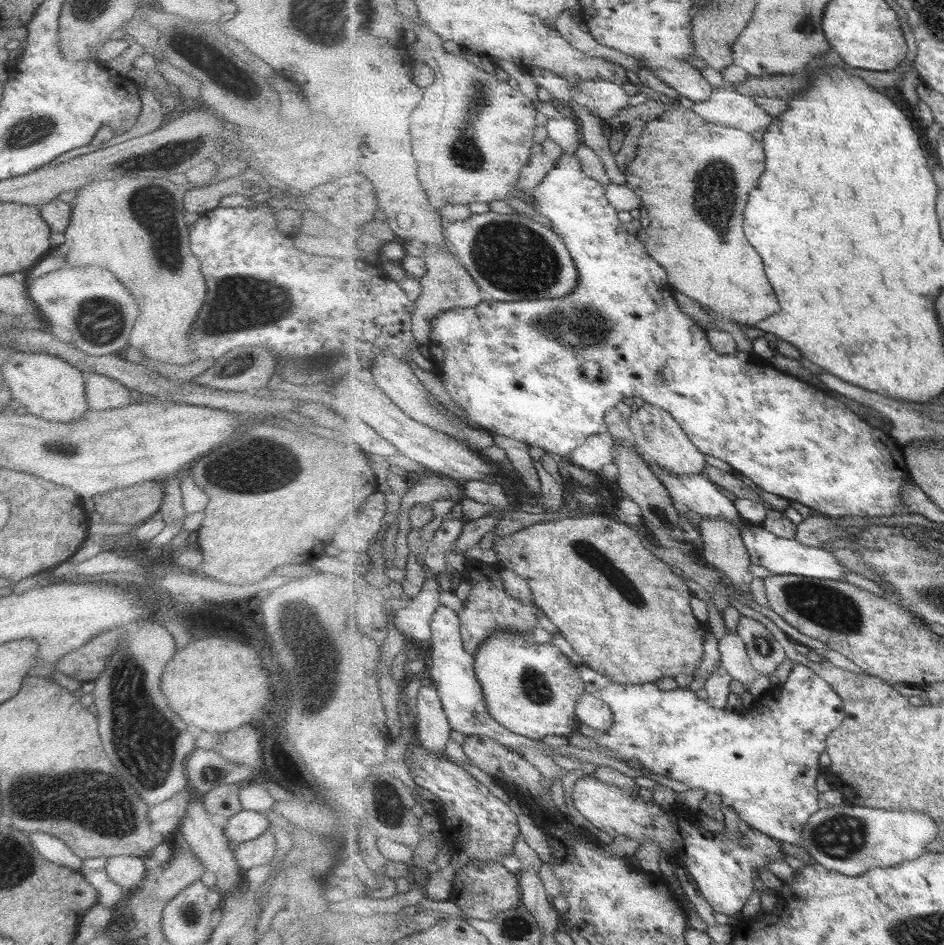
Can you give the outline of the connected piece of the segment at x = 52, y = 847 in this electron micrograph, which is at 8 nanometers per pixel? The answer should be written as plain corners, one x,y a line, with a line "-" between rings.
32,832
30,842
46,860
80,872
83,866
82,858
76,856
63,840
48,833

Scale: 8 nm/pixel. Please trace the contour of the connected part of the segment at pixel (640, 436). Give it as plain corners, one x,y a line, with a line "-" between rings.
653,404
644,405
634,413
629,422
630,429
636,437
636,446
654,458
660,466
679,475
702,474
707,470
706,456
688,437
682,425
676,421
672,413

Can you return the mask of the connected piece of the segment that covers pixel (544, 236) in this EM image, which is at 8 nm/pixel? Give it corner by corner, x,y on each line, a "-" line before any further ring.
520,213
474,214
458,223
448,223
448,240
455,254
463,261
470,274
478,281
491,300
508,302
563,297
569,295
579,283
580,271
568,245
553,229

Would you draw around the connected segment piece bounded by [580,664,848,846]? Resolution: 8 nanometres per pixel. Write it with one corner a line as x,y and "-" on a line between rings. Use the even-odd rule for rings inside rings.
586,664
580,666
581,673
584,680
587,682
587,690
594,697
600,697
604,699
612,711
615,714
616,724
609,729
608,732
602,732
603,736
594,738
596,742
609,751
614,751
620,760
627,762
628,760
639,760
642,762
644,768
652,770
654,774
663,774
670,778
684,782
692,789
703,788
707,792
715,792
722,796
724,804
731,806
735,812
746,823
754,828
760,829
762,832
772,835
774,838
783,842
790,842
790,844
801,845
804,844
804,833
808,823
811,822
811,818
820,812
820,798
821,792
819,789
818,779
819,776
825,771
823,761
825,760
826,753
828,752
828,735
835,731
837,728
843,726
844,720
847,719
847,708
844,703
843,697
839,692
836,692
825,678
818,676
818,672
812,668
797,664
789,676
789,679
780,686
780,694
778,698
773,697
774,702
772,706
754,706
754,712
747,710
748,714
742,716
742,714
736,714
736,711
718,710
718,708
712,708
708,702
700,700
696,695
696,691
692,688
682,688
668,691
664,690
658,683
646,683
646,684
622,684
618,681
613,681
606,673
597,671
595,668

